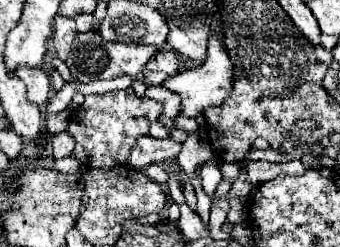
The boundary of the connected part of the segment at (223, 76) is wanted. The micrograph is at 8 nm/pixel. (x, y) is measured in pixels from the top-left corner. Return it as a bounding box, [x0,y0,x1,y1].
[164,35,234,117]

